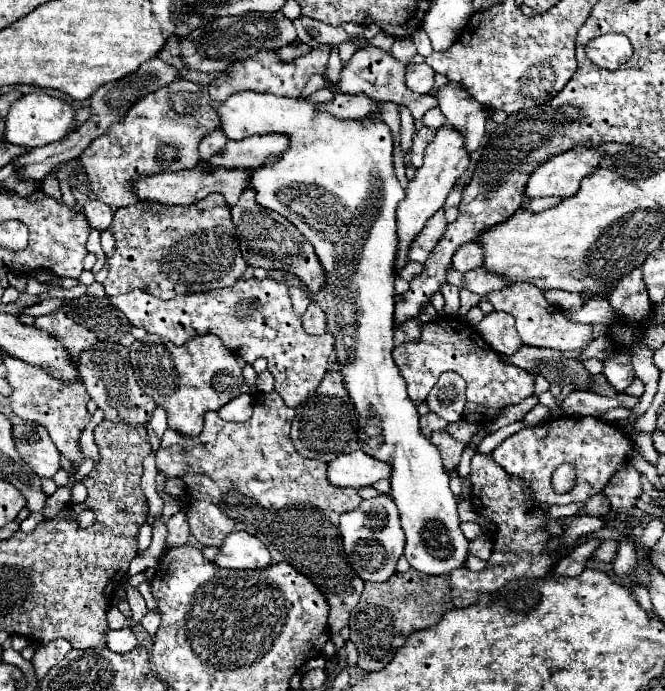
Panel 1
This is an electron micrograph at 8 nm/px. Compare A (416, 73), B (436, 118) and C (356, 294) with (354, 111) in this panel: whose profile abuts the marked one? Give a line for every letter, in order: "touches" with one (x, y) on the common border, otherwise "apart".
A: apart
B: apart
C: touches (343, 118)

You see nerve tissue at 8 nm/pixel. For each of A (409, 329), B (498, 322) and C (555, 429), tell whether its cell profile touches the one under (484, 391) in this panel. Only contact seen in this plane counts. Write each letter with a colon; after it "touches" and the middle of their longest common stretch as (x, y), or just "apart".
A: touches (414, 340)
B: touches (486, 342)
C: apart

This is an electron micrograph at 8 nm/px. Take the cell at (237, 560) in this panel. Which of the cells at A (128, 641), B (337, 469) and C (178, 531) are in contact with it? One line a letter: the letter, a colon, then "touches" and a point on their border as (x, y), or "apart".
A: apart
B: apart
C: apart

